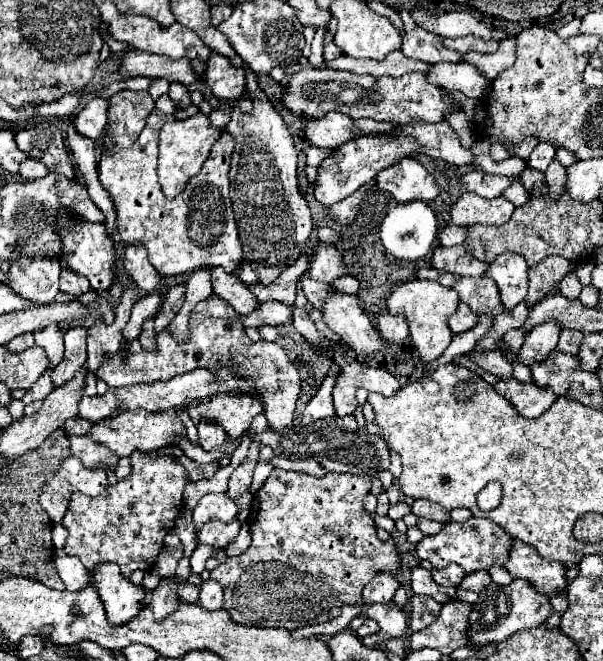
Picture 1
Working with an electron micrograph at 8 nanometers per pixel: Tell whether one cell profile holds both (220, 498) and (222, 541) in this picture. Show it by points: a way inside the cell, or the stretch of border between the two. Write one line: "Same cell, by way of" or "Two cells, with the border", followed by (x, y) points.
Two cells, with the border (197, 530), (200, 530), (200, 527), (202, 527), (202, 525), (205, 525), (208, 521), (211, 520), (222, 520), (225, 522), (230, 522), (237, 518)

